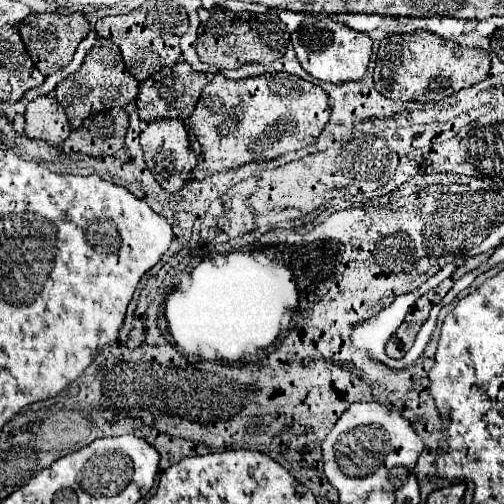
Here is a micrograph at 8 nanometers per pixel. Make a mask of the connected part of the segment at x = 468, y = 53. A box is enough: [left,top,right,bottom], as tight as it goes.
[374,31,490,101]

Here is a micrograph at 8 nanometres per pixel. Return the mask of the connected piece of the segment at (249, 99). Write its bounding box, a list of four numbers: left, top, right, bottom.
[184,73,330,179]

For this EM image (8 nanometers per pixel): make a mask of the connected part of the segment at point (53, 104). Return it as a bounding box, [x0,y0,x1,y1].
[26,97,70,145]

